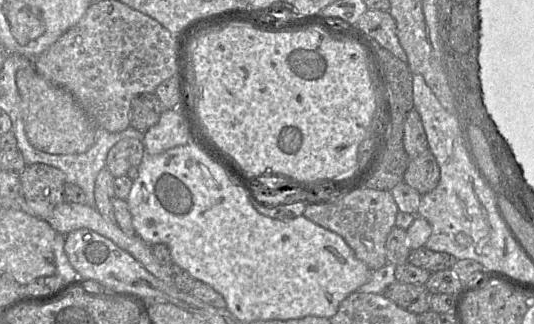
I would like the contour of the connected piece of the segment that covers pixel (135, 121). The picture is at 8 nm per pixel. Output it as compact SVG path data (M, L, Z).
M155 93L138 94L131 100L130 104L130 126L145 133L158 123L165 109Z

